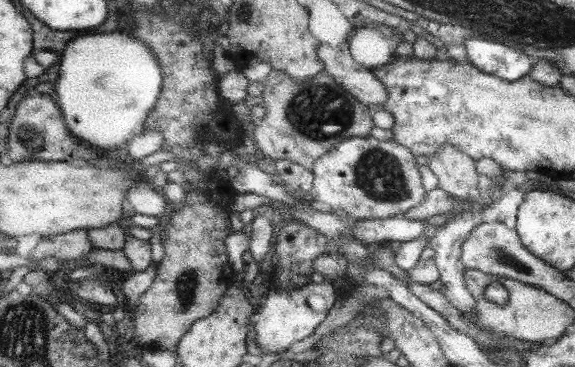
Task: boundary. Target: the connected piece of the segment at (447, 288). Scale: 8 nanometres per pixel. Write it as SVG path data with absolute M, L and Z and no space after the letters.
M479 203L471 208L471 210L457 214L457 216L452 218L449 222L439 227L434 227L435 235L433 237L427 238L423 235L415 240L401 243L395 255L396 264L401 267L401 269L405 269L405 267L403 267L403 261L405 261L405 259L415 259L415 257L419 257L417 253L423 253L427 247L433 249L433 258L438 268L439 278L441 283L443 283L440 292L453 307L457 307L457 309L466 316L475 316L475 314L477 314L477 303L475 303L475 297L473 297L472 293L467 289L465 283L464 271L466 267L461 261L462 245L467 241L473 228L477 227L477 225L483 221L483 212L485 209L486 207L483 206L482 208Z

